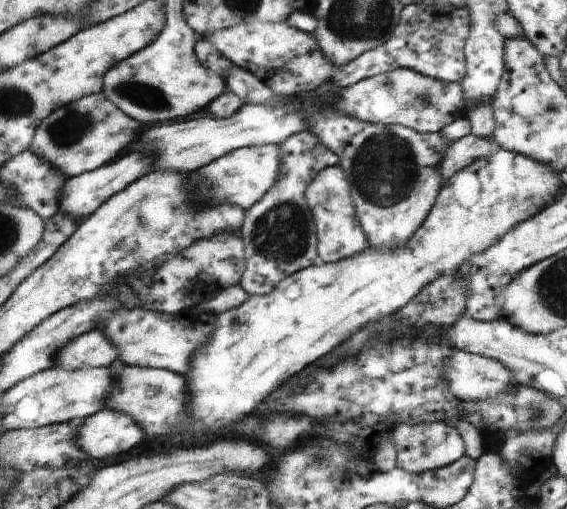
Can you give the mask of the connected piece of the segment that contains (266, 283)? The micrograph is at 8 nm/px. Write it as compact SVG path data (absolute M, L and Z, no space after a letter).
M310 130L285 140L279 149L281 178L262 200L248 208L239 230L245 242L247 266L239 284L249 295L264 296L274 291L286 277L319 263L317 227L304 198L304 190L319 170L340 164L337 153L326 148Z

